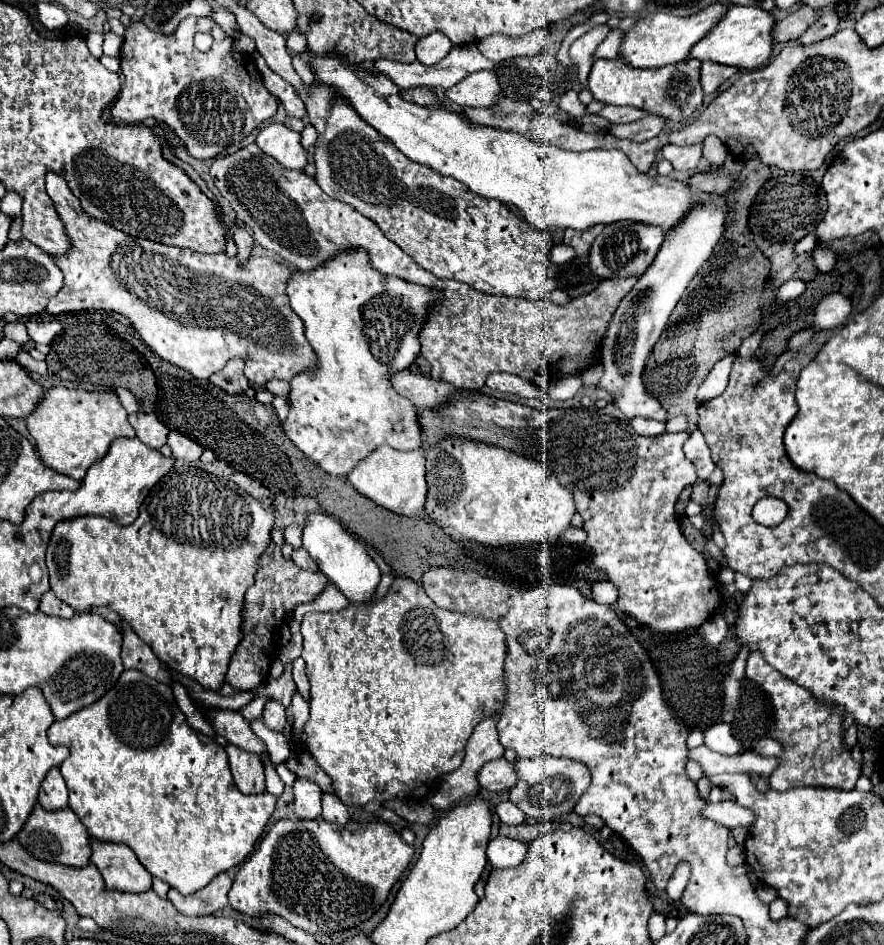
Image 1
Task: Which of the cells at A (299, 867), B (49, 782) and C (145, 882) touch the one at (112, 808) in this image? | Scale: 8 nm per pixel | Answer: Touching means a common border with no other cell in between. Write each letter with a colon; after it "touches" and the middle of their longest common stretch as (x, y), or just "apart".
A: touches (265, 831)
B: touches (65, 784)
C: touches (129, 848)

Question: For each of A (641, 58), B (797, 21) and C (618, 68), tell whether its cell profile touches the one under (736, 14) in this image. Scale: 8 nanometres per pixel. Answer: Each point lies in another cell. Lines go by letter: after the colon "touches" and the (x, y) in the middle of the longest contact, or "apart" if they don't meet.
A: touches (707, 33)
B: touches (772, 33)
C: touches (695, 58)

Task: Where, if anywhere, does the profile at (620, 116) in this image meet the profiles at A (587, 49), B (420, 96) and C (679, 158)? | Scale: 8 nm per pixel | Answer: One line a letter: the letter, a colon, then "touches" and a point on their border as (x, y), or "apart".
A: apart
B: apart
C: apart

